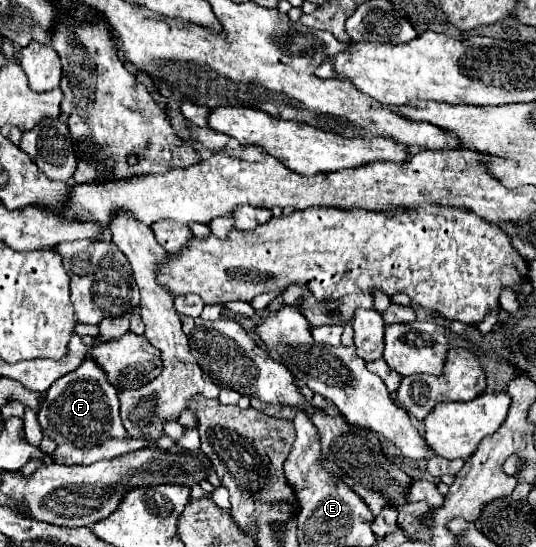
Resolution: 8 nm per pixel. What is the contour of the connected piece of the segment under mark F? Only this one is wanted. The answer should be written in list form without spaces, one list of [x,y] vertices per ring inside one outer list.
[[[84,360],[74,372],[58,378],[48,388],[38,422],[42,426],[42,432],[56,444],[72,442],[78,448],[90,448],[110,438],[126,438],[118,408],[118,390],[106,382],[106,376],[102,376],[102,368],[98,368],[94,360]]]

